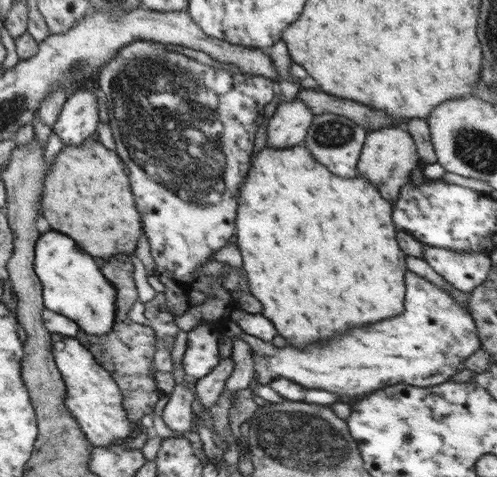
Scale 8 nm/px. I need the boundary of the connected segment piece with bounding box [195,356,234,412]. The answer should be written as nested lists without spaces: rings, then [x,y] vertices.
[[[231,356],[228,359],[222,359],[206,375],[195,382],[198,398],[202,405],[202,410],[208,412],[211,406],[219,399],[221,392],[225,389],[227,378],[234,370],[234,361]]]

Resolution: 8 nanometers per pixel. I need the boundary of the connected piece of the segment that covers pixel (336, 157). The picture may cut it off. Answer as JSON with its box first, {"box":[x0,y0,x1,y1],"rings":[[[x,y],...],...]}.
{"box":[303,113,367,178],"rings":[[[326,113],[313,117],[303,144],[308,147],[311,155],[330,172],[342,178],[354,178],[359,176],[357,164],[367,133],[367,130],[360,128],[346,116]]]}

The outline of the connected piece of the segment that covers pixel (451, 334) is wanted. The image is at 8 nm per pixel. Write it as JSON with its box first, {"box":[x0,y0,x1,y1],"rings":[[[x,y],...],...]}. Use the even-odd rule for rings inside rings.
{"box":[222,271,481,398],"rings":[[[406,271],[405,272],[405,299],[404,299],[404,310],[402,314],[394,316],[392,320],[382,320],[382,322],[376,322],[376,324],[370,324],[370,326],[360,326],[360,328],[352,328],[348,330],[344,336],[334,336],[332,340],[326,340],[324,344],[312,344],[312,348],[292,348],[292,346],[284,346],[284,348],[276,348],[274,344],[266,342],[257,336],[246,334],[243,331],[243,328],[236,324],[234,321],[227,319],[226,324],[222,321],[222,325],[225,325],[224,334],[228,338],[241,338],[244,342],[247,342],[251,352],[253,352],[253,371],[256,373],[256,378],[258,379],[259,384],[268,385],[271,380],[276,378],[288,378],[296,384],[301,384],[304,388],[324,388],[328,392],[336,392],[340,396],[346,396],[346,398],[356,398],[356,396],[364,396],[364,394],[370,394],[374,390],[380,390],[384,386],[390,386],[390,384],[398,384],[398,382],[404,382],[404,384],[420,384],[422,388],[426,386],[434,386],[435,384],[442,384],[451,378],[457,372],[463,370],[465,366],[463,365],[464,360],[469,356],[472,356],[481,347],[481,342],[479,336],[477,335],[476,325],[472,315],[464,308],[459,305],[459,302],[446,290],[442,287],[437,287],[436,284],[432,284],[429,280],[418,276],[415,272]]]}

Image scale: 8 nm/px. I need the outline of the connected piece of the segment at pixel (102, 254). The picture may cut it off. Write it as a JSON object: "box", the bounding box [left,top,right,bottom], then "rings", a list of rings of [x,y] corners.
{"box":[41,137,142,261],"rings":[[[88,137],[80,146],[65,146],[55,154],[46,182],[43,183],[41,208],[52,231],[64,233],[72,240],[80,240],[80,248],[102,261],[122,253],[130,255],[138,244],[138,236],[142,236],[142,218],[136,210],[130,180],[124,174],[119,153],[104,147],[92,137]]]}

